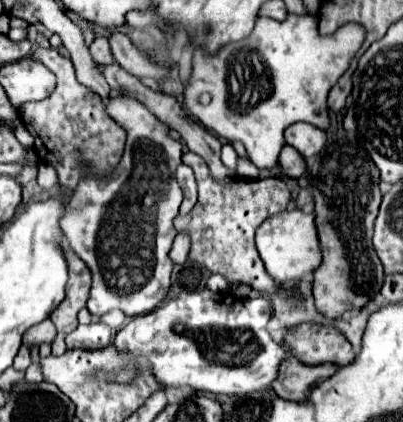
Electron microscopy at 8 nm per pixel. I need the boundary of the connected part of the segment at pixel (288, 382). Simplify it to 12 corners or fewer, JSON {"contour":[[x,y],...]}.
{"contour":[[287,357],[271,387],[281,399],[305,401],[317,383],[333,377],[333,363],[309,367]]}

